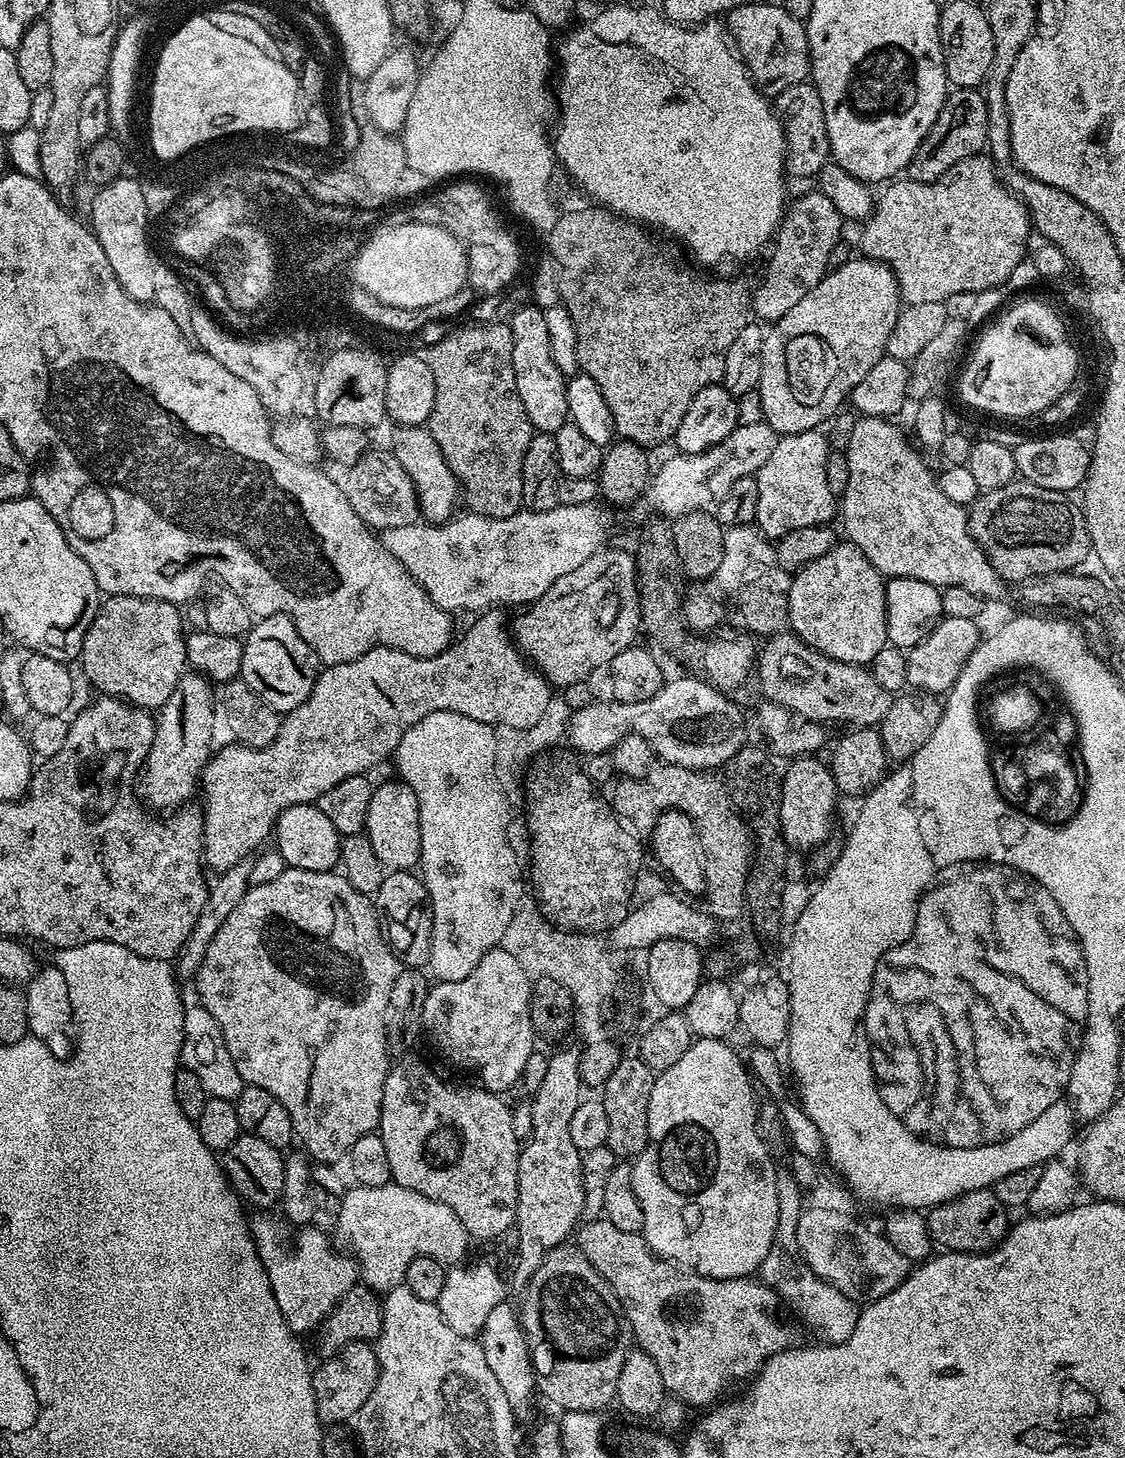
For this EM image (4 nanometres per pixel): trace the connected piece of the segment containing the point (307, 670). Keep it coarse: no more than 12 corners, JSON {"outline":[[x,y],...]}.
{"outline":[[289,616],[243,637],[240,676],[280,714],[322,665]]}

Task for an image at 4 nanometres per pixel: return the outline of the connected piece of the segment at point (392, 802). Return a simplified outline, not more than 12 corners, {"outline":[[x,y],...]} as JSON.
{"outline":[[399,778],[377,783],[366,835],[388,870],[420,862],[420,803]]}

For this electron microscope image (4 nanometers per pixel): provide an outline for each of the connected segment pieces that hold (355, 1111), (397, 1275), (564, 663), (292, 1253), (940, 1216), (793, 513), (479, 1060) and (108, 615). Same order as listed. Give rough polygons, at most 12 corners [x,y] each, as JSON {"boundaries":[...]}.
{"boundaries":[[[339,871],[254,884],[194,975],[313,1161],[380,1127],[402,970]],[[393,1182],[339,1197],[335,1239],[377,1294],[414,1258],[456,1266],[450,1206]],[[612,547],[511,621],[557,689],[641,635],[636,557]],[[253,1215],[291,1332],[315,1333],[357,1287],[357,1261],[315,1226]],[[991,1188],[927,1209],[933,1245],[991,1252],[1009,1209]],[[780,436],[755,475],[772,542],[831,525],[830,440]],[[494,950],[433,983],[424,1032],[489,1092],[537,1047],[530,973]],[[108,596],[84,676],[159,710],[188,664],[177,605]]]}

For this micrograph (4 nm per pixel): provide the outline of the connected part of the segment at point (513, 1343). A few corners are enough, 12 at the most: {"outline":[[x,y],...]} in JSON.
{"outline":[[495,1306],[478,1335],[517,1421],[538,1401],[521,1317]]}

